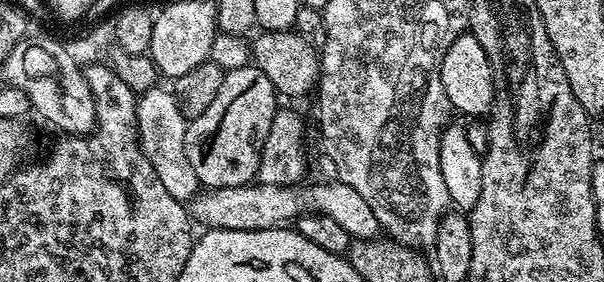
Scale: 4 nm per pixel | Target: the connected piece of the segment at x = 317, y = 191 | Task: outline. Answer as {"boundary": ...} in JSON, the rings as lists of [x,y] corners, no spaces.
{"boundary":[[[251,182],[238,188],[212,188],[203,191],[193,201],[192,216],[207,229],[231,228],[232,230],[264,230],[289,225],[300,216],[317,214],[340,222],[354,240],[372,240],[379,235],[378,219],[372,214],[372,206],[352,190],[352,186],[341,182],[334,184],[309,184],[301,186],[268,186]]]}

